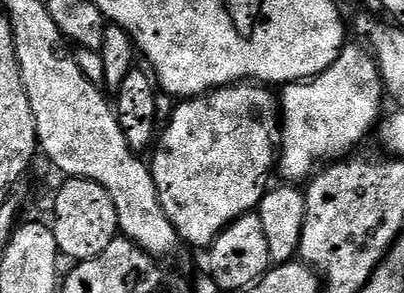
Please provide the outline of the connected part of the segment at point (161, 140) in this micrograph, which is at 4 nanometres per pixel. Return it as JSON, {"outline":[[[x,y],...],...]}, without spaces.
{"outline":[[[259,83],[212,89],[210,93],[180,100],[171,113],[171,122],[164,129],[162,126],[149,164],[161,207],[165,207],[165,215],[169,215],[184,246],[206,250],[225,227],[232,225],[238,217],[258,210],[264,193],[272,184],[271,173],[273,177],[277,150],[281,145],[281,101],[270,92],[274,93]]]}

